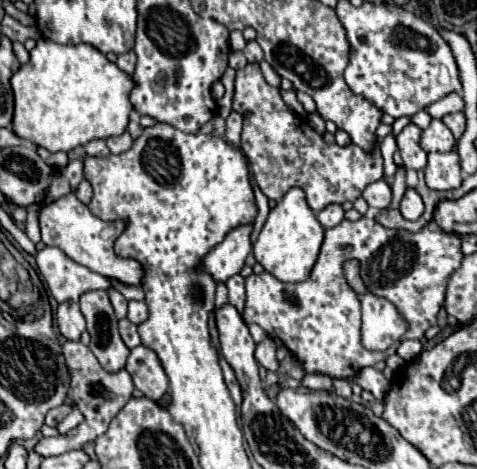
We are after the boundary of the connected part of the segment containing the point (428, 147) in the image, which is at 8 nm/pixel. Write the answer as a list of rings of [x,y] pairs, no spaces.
[[[431,120],[431,124],[421,132],[419,144],[425,152],[433,152],[433,150],[449,152],[455,148],[453,134],[449,132],[449,128],[441,120]]]

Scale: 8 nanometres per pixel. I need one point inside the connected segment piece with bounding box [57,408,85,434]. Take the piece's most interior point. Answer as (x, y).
(75, 417)

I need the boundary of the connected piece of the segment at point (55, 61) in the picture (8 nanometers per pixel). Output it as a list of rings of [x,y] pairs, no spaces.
[[[41,38],[31,50],[31,62],[13,74],[11,88],[15,94],[13,132],[49,152],[69,152],[89,140],[119,136],[127,130],[133,110],[129,94],[135,82],[91,44],[65,46]]]

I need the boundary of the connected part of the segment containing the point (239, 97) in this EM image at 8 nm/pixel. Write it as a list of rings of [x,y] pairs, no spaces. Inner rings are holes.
[[[255,62],[237,70],[233,110],[241,114],[251,112],[243,122],[241,148],[261,192],[275,202],[279,202],[287,190],[301,188],[307,194],[311,210],[319,212],[329,204],[343,204],[345,200],[355,202],[371,182],[383,178],[383,158],[377,148],[373,152],[363,152],[355,144],[347,148],[327,144],[323,136],[307,124],[307,120],[285,106],[279,88],[265,82],[263,72]]]

